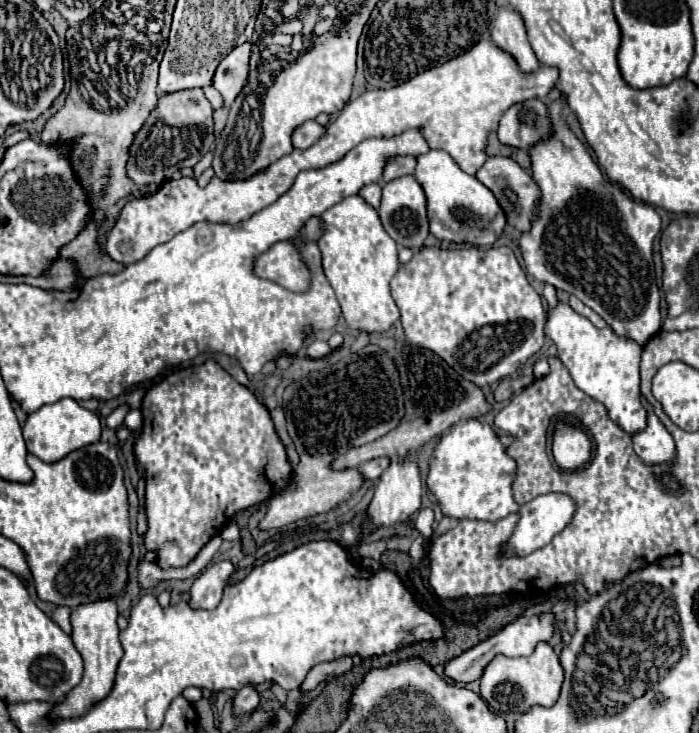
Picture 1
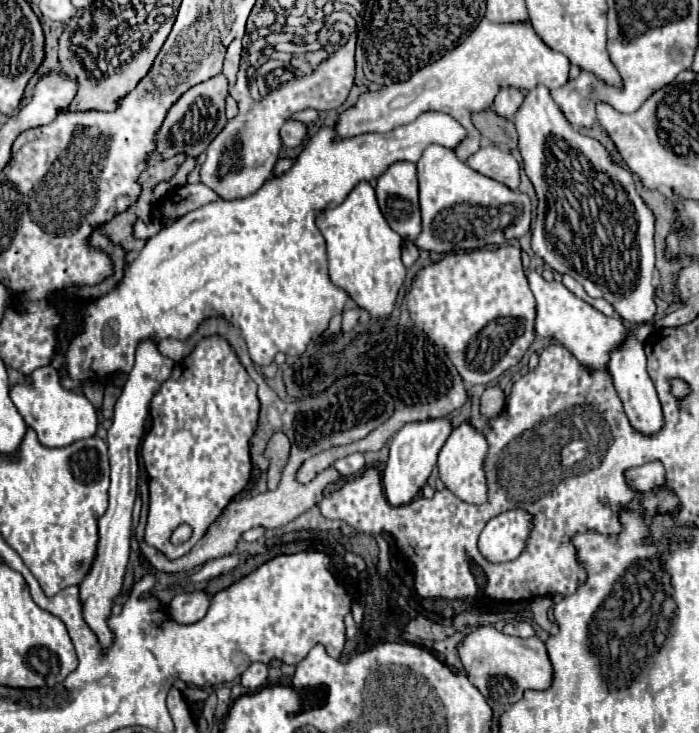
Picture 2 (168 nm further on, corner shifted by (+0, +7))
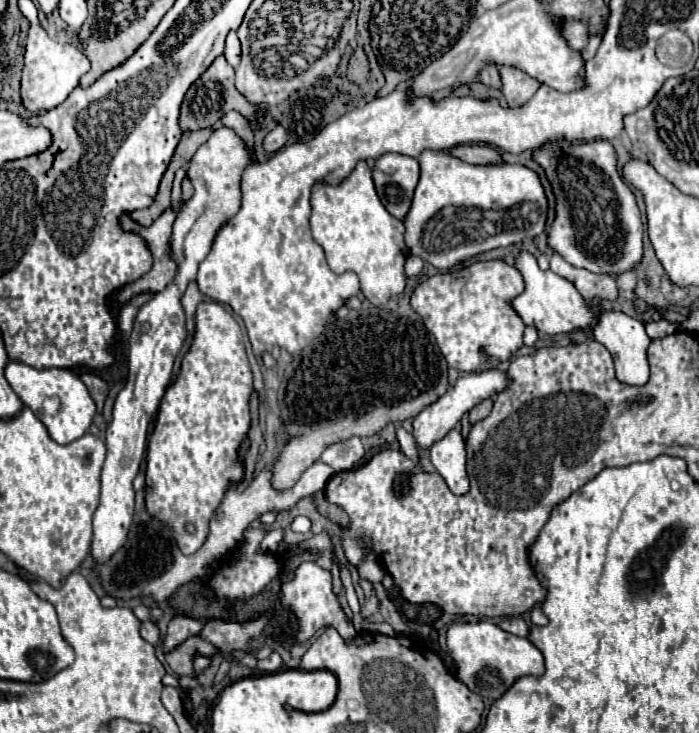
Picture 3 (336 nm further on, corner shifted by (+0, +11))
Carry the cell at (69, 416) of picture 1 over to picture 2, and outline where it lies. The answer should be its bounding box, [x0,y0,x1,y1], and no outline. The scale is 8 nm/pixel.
[10,367,98,447]

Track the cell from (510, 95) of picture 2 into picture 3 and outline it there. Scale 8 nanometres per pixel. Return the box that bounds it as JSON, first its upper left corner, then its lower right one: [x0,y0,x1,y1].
[480,65,502,89]

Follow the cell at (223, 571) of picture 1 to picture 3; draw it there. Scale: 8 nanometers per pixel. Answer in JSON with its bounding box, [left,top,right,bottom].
[164,613,204,651]

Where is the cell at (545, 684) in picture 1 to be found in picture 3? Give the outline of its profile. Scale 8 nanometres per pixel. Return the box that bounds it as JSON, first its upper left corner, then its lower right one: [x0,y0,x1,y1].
[448,621,544,699]

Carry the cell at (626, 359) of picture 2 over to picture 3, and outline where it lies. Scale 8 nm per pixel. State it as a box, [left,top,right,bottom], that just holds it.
[594,311,652,387]

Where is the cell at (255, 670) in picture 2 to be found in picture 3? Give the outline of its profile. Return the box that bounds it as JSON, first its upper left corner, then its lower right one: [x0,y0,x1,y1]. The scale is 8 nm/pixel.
[256,653,282,673]

